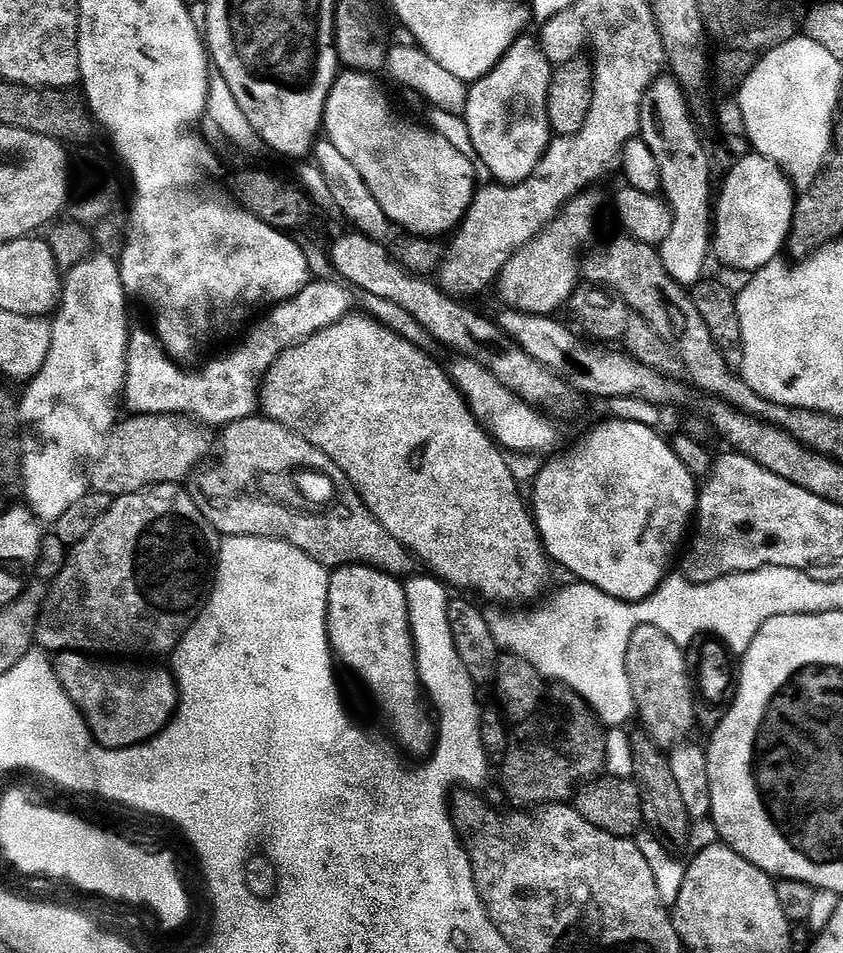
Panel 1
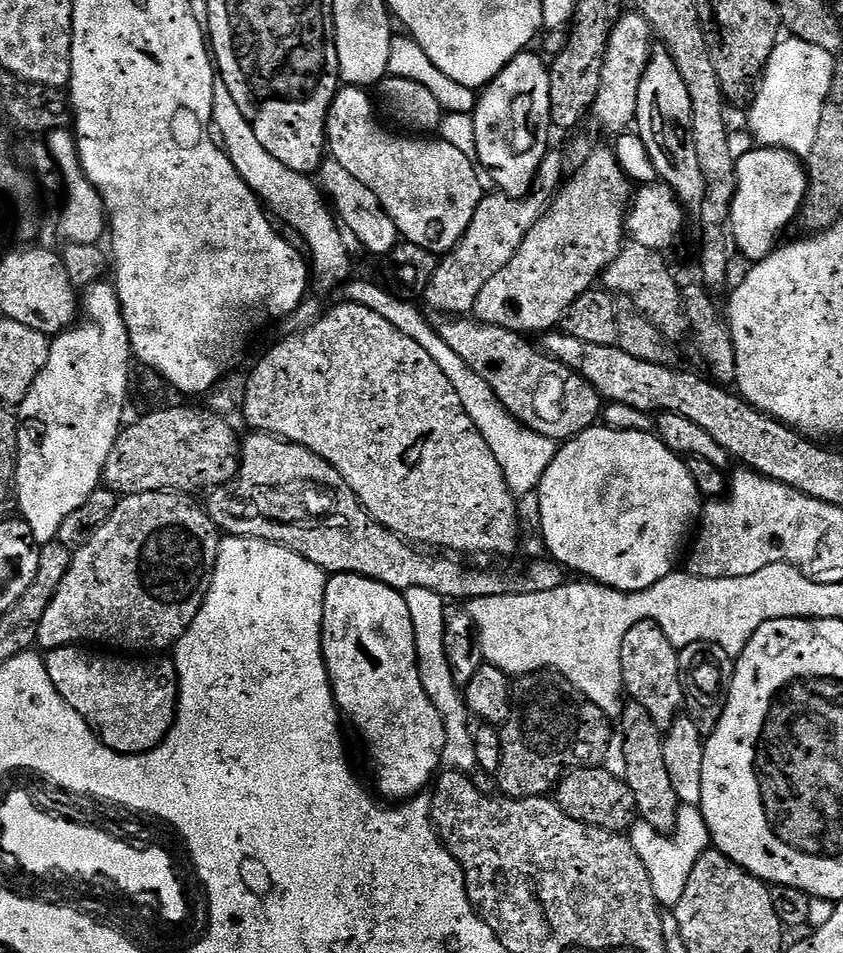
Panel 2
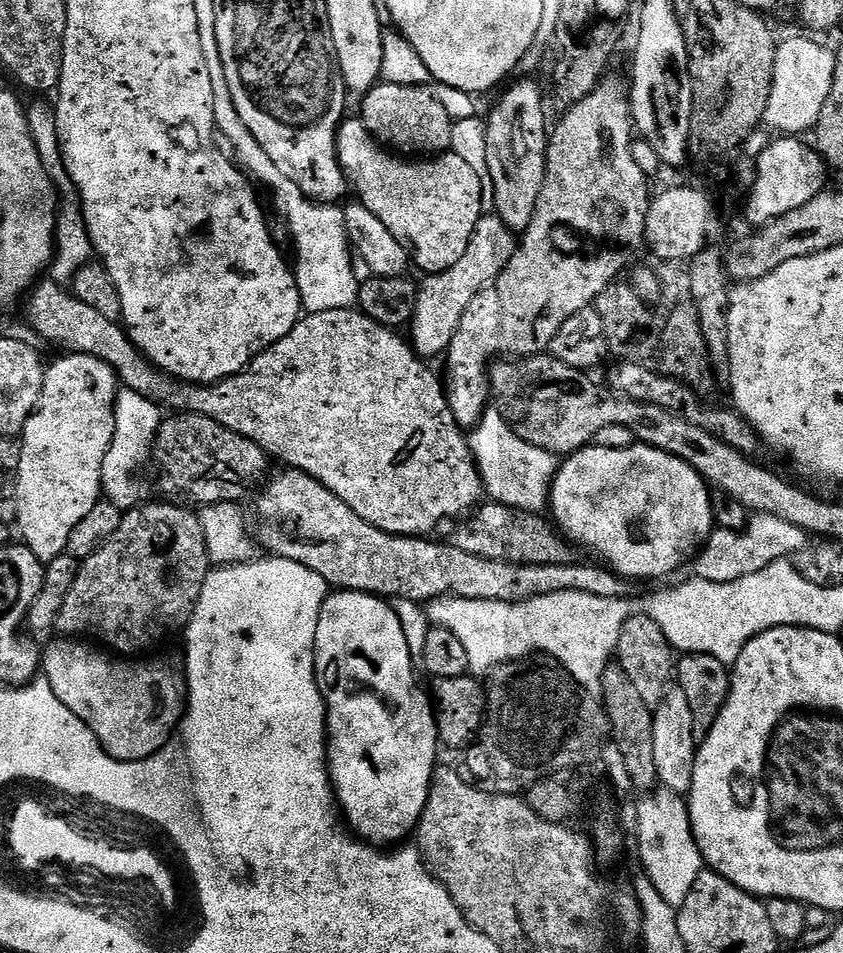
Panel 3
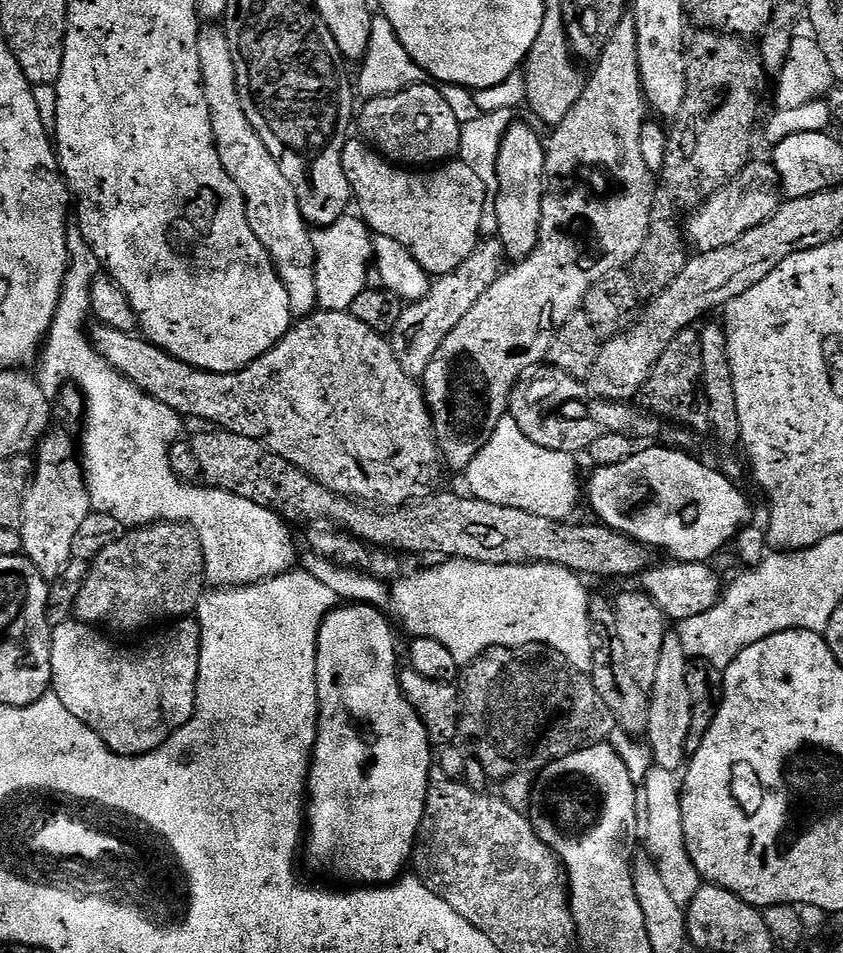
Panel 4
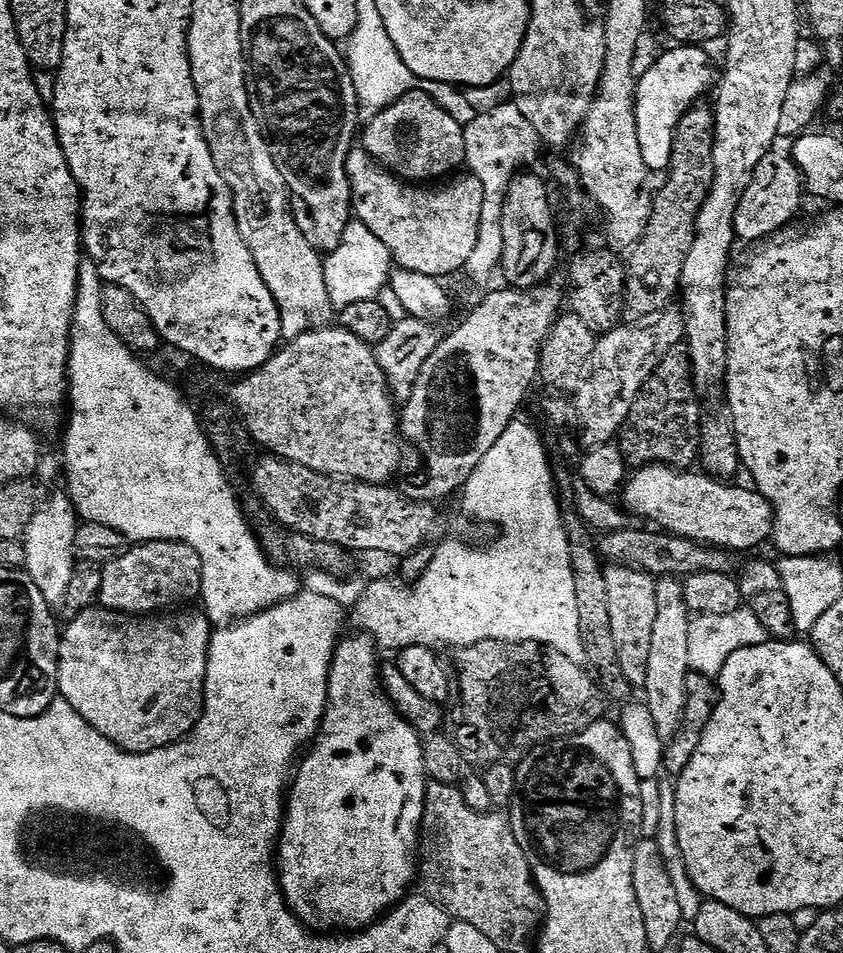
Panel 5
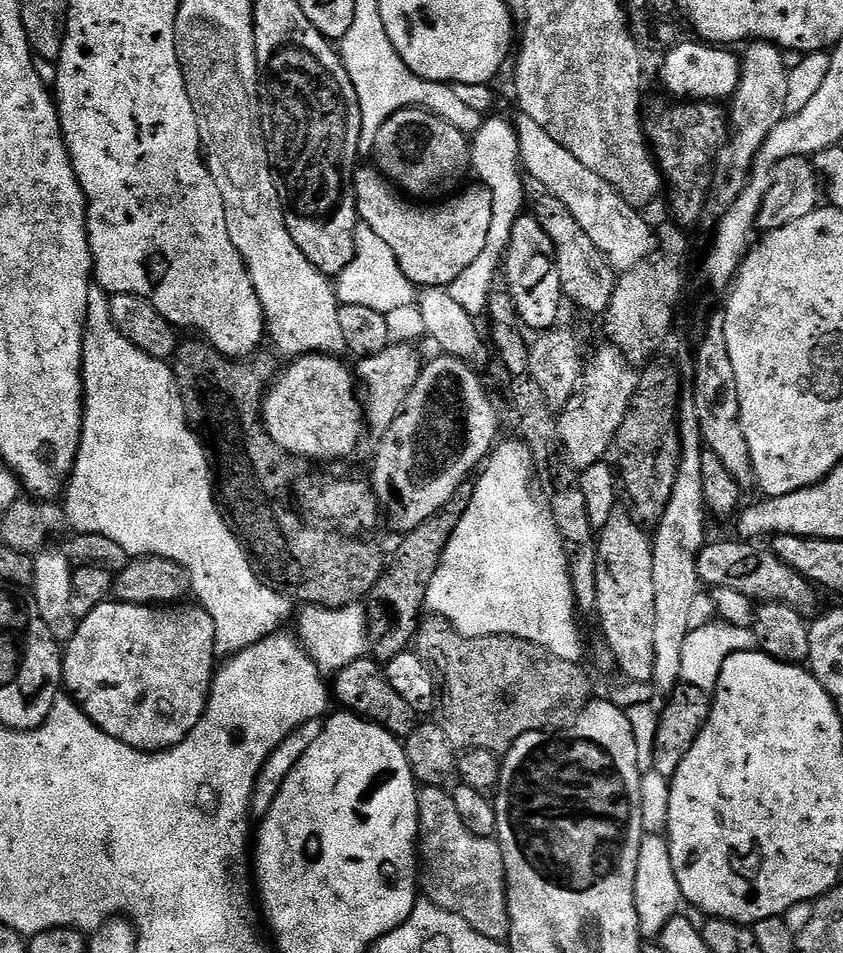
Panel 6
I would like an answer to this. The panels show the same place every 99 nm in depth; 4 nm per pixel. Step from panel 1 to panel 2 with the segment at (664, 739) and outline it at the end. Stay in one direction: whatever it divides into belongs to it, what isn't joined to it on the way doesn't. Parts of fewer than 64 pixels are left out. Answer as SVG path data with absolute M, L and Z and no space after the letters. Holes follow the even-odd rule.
M651 620L630 626L626 638L622 638L620 678L624 681L625 693L635 703L642 705L657 726L667 726L681 715L684 687L680 681L680 653Z

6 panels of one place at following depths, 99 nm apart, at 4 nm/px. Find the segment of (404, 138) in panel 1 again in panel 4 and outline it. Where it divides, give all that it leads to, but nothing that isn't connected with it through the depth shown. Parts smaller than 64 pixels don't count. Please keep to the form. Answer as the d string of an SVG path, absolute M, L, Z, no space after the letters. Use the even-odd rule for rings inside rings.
M350 138L342 150L342 170L346 174L346 182L350 182L355 207L360 207L358 212L364 223L376 236L394 238L394 242L400 242L406 250L410 250L418 266L427 270L429 277L445 276L458 270L458 266L474 254L482 239L480 227L482 206L486 206L486 186L463 160L456 158L431 170L409 170L385 160L363 139Z

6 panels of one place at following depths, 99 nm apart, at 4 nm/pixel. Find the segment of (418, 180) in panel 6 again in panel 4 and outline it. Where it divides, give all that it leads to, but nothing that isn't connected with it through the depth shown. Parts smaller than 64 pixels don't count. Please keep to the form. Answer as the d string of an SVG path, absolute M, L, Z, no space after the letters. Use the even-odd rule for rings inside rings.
M435 83L411 84L392 96L375 96L363 106L358 112L359 135L397 166L439 166L459 153L462 125Z

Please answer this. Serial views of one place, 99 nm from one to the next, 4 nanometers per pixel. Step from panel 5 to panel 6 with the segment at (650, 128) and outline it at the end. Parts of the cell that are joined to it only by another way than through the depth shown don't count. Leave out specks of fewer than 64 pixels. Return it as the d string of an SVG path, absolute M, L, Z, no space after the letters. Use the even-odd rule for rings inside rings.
M686 40L679 41L675 47L669 49L665 53L665 60L660 70L660 80L665 90L676 96L674 98L684 100L692 99L700 102L714 102L717 100L729 99L733 93L736 92L737 86L740 84L741 66L739 55L732 54L731 49L710 45L700 40L693 40L694 42L686 42Z

